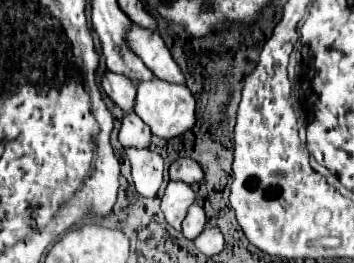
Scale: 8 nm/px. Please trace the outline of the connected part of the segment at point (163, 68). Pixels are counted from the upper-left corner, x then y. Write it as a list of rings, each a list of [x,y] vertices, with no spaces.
[[[130,24],[126,32],[126,44],[132,52],[138,54],[138,58],[152,70],[154,76],[174,82],[174,84],[184,84],[184,76],[178,68],[178,64],[172,60],[168,48],[164,46],[164,40],[160,38],[158,32],[152,32],[142,26]]]

